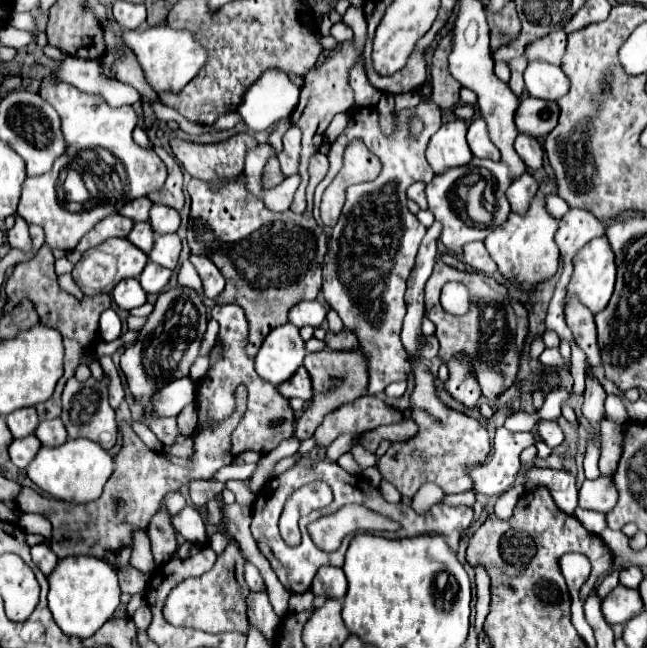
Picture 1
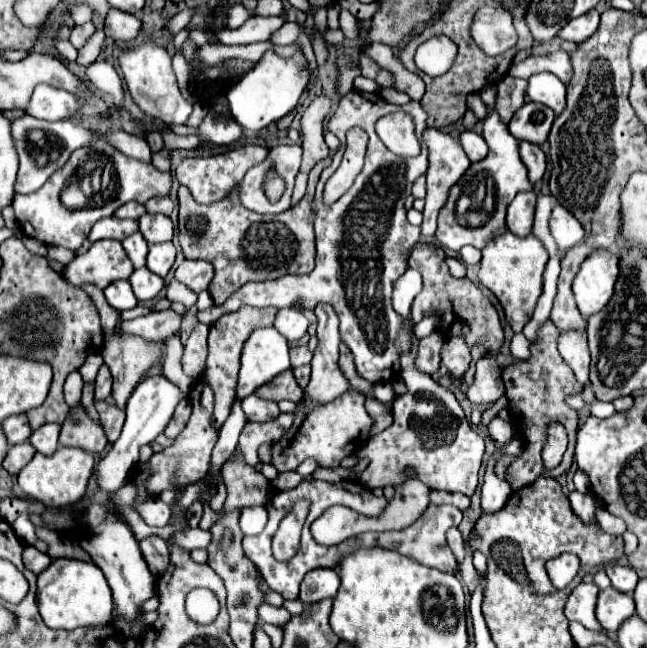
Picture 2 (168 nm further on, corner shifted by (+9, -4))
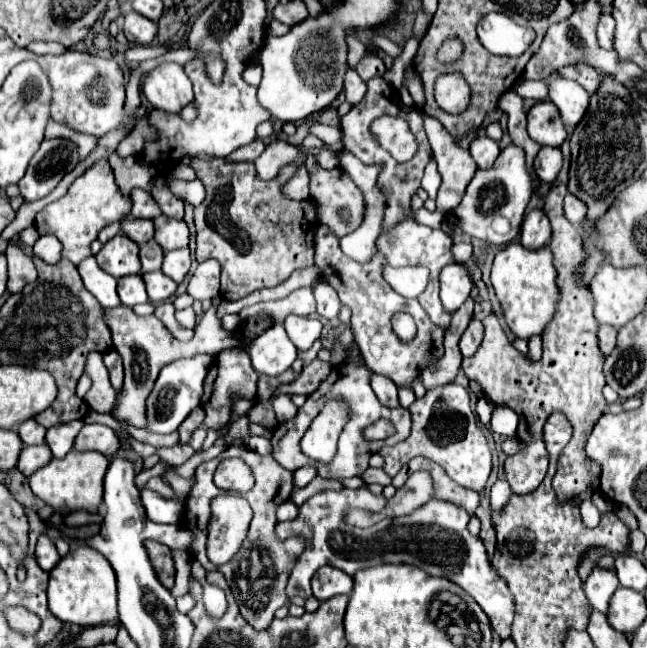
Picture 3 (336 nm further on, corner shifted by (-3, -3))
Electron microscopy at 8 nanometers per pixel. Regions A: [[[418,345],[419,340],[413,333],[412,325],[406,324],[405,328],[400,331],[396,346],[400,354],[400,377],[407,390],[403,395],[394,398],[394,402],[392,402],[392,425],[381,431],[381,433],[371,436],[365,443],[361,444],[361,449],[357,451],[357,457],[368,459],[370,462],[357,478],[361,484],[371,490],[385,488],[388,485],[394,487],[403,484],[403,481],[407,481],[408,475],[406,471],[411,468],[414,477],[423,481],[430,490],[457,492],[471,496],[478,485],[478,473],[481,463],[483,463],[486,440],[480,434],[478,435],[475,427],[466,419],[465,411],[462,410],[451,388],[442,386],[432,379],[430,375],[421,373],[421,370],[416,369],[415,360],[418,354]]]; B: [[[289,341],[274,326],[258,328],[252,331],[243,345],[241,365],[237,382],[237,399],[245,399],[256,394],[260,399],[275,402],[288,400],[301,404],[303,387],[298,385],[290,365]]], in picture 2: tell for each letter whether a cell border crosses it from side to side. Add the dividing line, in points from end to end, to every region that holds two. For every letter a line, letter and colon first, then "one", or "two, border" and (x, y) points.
A: one
B: two, border (290, 368), (286, 368), (262, 384), (255, 393)

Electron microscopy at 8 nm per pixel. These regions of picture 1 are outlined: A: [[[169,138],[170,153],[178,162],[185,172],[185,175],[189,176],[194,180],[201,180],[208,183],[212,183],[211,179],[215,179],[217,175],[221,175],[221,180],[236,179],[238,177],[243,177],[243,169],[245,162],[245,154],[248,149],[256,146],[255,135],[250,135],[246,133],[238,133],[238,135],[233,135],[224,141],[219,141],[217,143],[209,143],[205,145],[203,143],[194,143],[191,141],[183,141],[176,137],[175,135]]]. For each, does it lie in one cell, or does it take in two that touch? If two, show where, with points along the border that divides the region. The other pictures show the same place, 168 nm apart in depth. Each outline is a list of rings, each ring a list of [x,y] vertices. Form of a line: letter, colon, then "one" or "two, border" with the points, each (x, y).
A: one

